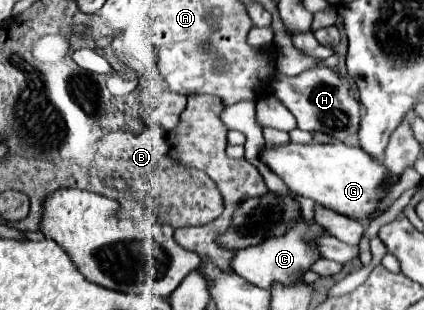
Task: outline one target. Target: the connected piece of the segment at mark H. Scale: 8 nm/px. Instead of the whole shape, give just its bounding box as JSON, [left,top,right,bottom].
[270,67,360,143]

